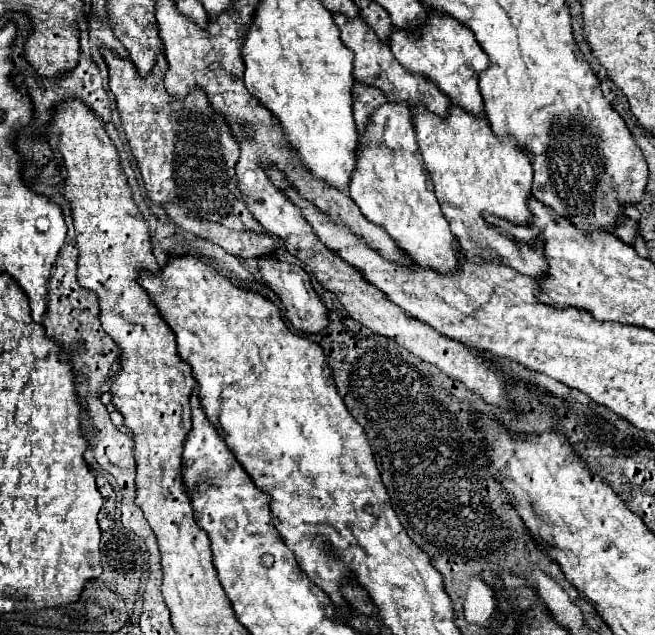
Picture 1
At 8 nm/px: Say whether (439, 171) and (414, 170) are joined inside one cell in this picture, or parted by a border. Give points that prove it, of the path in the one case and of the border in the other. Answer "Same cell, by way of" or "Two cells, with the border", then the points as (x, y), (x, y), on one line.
Two cells, with the border (412, 116), (420, 153), (422, 154), (426, 169), (432, 178), (435, 194), (442, 213), (449, 225)

